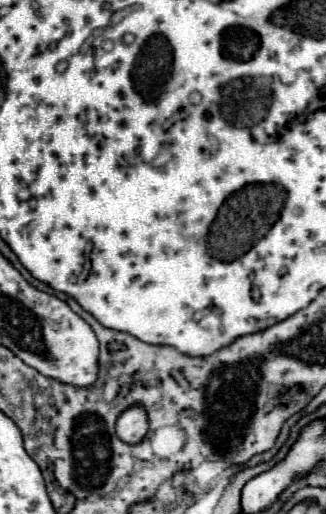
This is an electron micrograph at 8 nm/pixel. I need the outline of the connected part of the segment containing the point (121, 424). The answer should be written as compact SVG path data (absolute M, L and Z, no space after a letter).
M130 406L124 410L116 422L116 434L128 444L140 442L148 432L148 414L144 406Z

